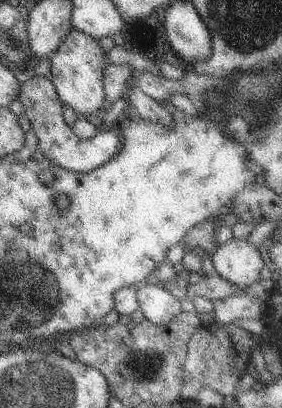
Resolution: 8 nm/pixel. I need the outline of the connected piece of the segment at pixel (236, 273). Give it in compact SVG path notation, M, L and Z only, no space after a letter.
M239 238L219 245L212 262L222 279L243 289L260 281L259 275L265 265L257 246Z

